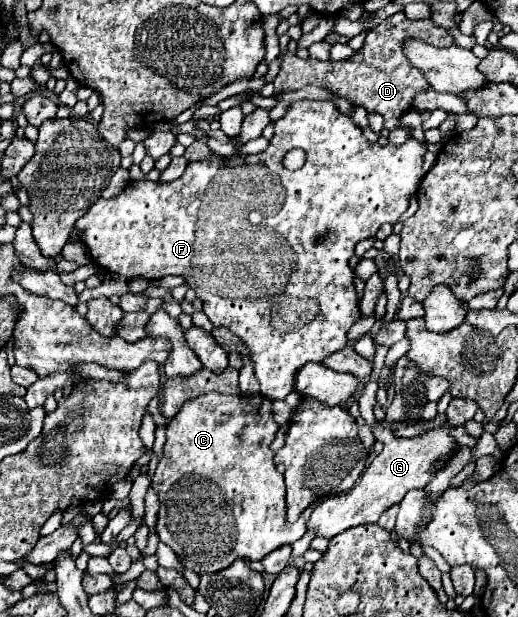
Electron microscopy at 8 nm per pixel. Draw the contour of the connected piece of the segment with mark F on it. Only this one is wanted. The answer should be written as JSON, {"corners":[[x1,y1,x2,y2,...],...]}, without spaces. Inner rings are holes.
{"corners":[[297,100,289,106,287,114,279,120,273,122,275,134,267,146,265,152,261,154,251,154,251,156,217,156,213,154,209,160,203,162,189,162,183,176,173,180,173,182,129,182,127,188,115,196,115,198,99,198,93,208,77,220,75,230,79,232,83,244,89,248,91,258,97,266,119,274,123,278,145,278,145,280,157,280,169,274,183,276,185,282,197,292,197,296,203,300,203,312,207,318,213,322,213,326,227,326,231,332,235,332,251,350,251,358,255,362,255,376,261,384,261,394,271,398,271,400,285,400,289,392,293,392,293,376,297,368,301,368,307,362,321,362,325,356,333,354,335,350,341,350,347,344,347,330,361,318,359,312,359,296,353,286,353,270,349,266,349,258,355,254,355,244,371,238,377,234,377,230,389,222,395,224,401,214,409,206,409,196,417,190,419,182,423,180,423,156,427,152,427,142,419,142,415,138,409,138,401,146,377,146,369,144,367,138,363,136,361,128,353,124,353,120,345,114,339,112,333,100],[291,148,303,148,307,152,307,162,301,170,285,170,281,160,283,154],[329,234,329,238,321,240,319,236]]}

